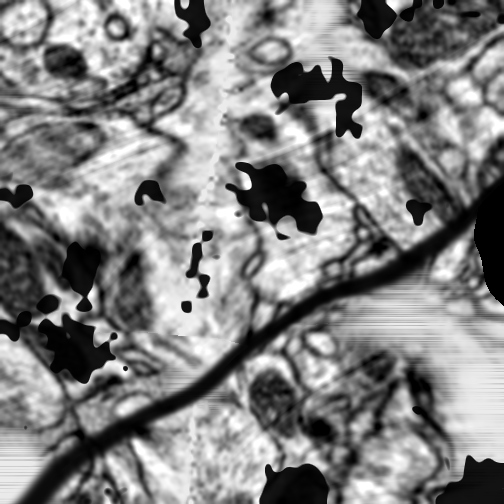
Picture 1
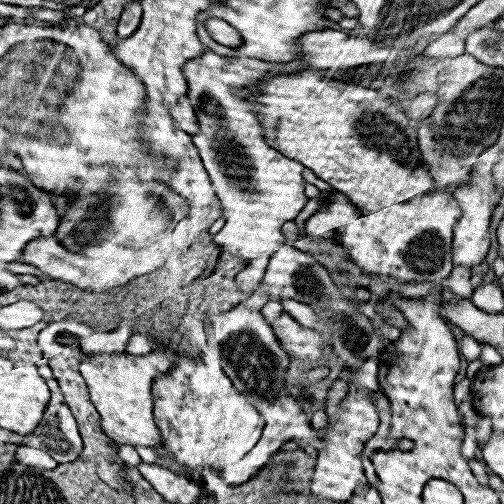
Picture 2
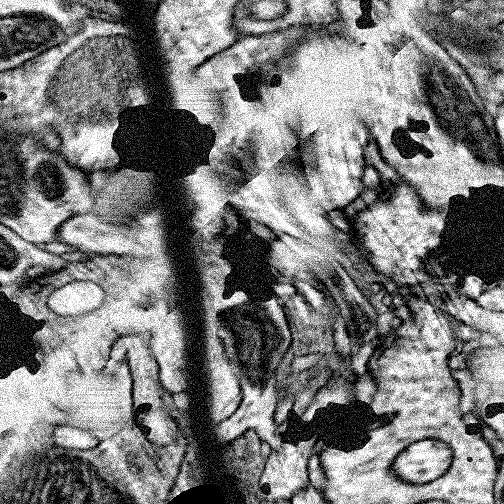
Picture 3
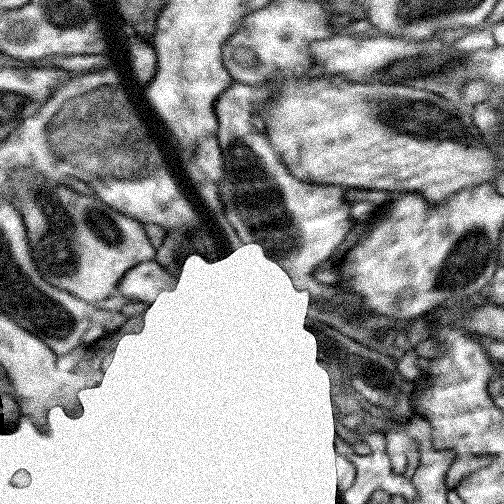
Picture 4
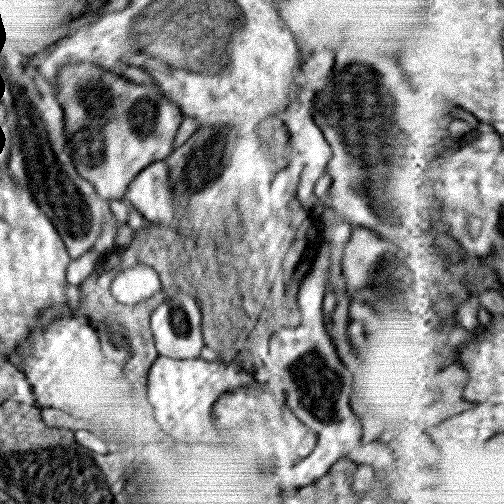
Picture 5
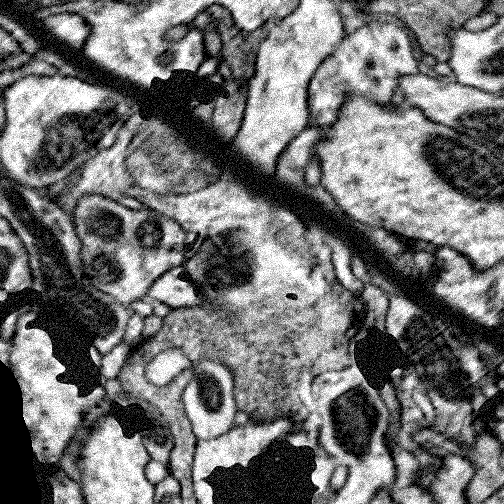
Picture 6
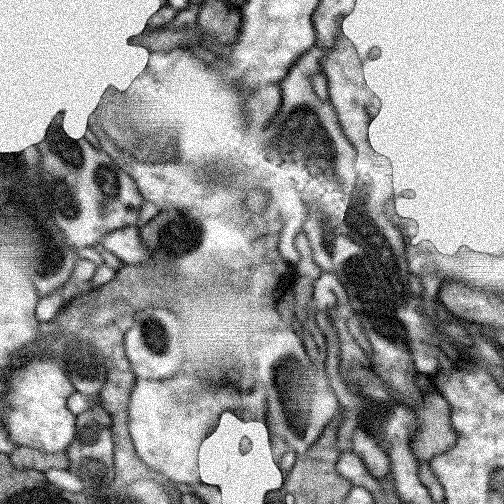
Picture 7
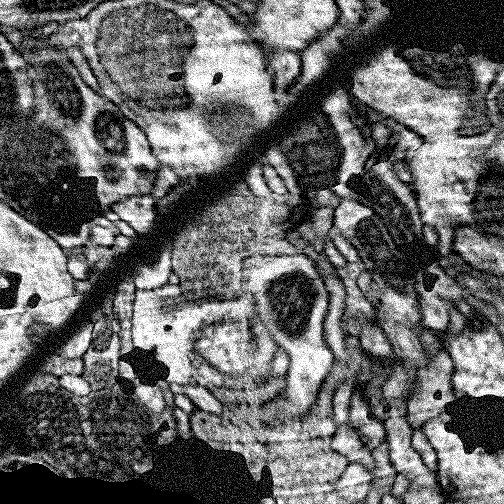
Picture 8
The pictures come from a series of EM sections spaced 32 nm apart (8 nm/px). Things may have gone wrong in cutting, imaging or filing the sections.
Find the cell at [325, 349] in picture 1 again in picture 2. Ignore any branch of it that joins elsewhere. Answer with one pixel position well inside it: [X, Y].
[302, 313]

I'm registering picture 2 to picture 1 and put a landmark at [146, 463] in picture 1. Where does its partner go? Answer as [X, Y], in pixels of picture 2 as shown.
[94, 384]

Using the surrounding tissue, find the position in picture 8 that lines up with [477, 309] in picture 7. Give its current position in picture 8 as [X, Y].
[494, 260]

